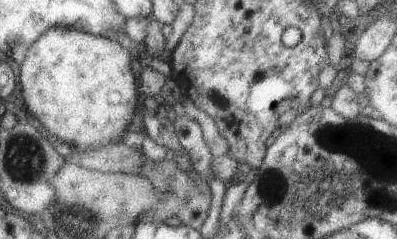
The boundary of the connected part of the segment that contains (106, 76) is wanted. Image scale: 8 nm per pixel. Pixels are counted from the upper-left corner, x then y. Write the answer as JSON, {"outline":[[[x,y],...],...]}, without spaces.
{"outline":[[[51,26],[45,28],[25,50],[23,60],[17,70],[17,84],[23,94],[21,108],[39,120],[39,124],[57,140],[67,142],[77,150],[97,148],[105,144],[115,144],[115,140],[125,132],[131,116],[135,112],[135,72],[131,72],[131,56],[113,38],[93,36],[81,32],[73,26]]]}

